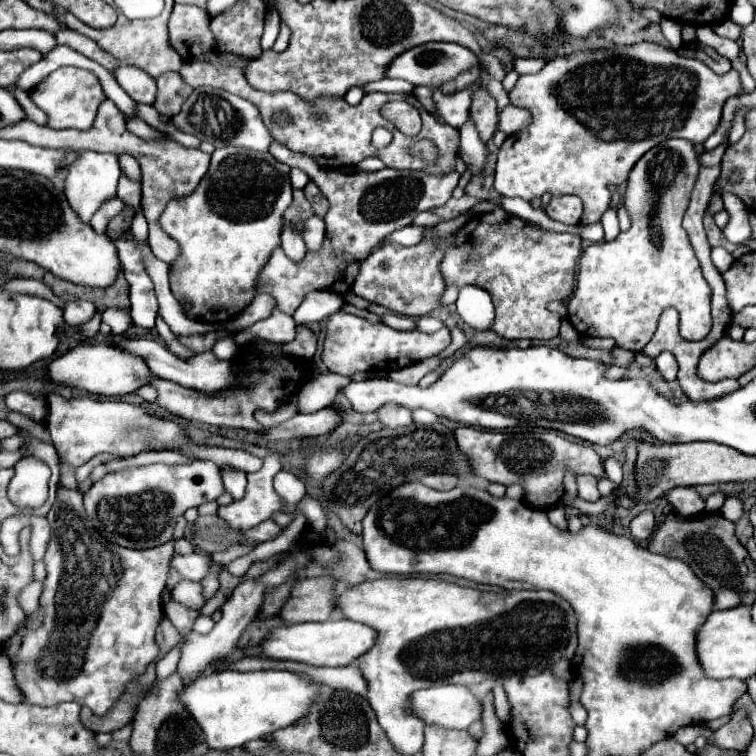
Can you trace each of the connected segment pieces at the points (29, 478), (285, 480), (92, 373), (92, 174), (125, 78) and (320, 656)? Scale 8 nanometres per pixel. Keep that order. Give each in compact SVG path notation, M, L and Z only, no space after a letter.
M23 458L15 464L15 476L9 486L9 498L17 506L37 508L47 500L47 482L51 470L43 462L35 462L35 472L29 470L29 460Z
M279 470L275 474L273 486L275 486L275 492L283 498L285 506L287 506L287 512L293 512L297 502L303 498L303 494L307 494L305 484L295 474L291 474L287 470Z
M81 342L73 350L65 352L61 358L51 362L49 378L55 384L67 384L67 386L73 386L91 394L99 394L99 396L125 396L151 384L151 380L155 380L157 376L151 374L147 362L141 356L125 352L119 346Z
M79 150L75 152L79 158L69 166L69 174L65 178L65 196L71 204L71 208L83 218L83 222L89 222L91 216L99 210L99 206L115 196L117 192L117 180L121 174L119 168L119 158L111 152L101 154L101 152L91 152L91 150Z
M119 66L115 70L115 78L117 78L117 82L121 84L121 88L125 92L131 92L133 98L135 98L135 92L139 92L139 96L143 96L143 92L151 92L149 94L149 100L151 100L149 104L153 104L155 101L157 93L156 81L145 70L139 70L137 66Z
M327 620L309 624L289 624L277 628L263 642L263 654L277 660L297 660L309 666L349 666L367 654L377 640L377 632L353 620Z

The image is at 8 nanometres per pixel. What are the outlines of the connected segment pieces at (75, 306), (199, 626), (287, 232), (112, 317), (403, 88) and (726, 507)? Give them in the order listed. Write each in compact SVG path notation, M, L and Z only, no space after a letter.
M75 300L75 302L67 302L63 308L63 318L69 326L79 326L83 322L89 322L95 316L97 308L93 302L85 302L85 300Z
M199 616L197 620L195 620L195 624L193 624L193 632L197 632L197 634L209 634L211 632L211 628L213 628L213 618L211 616Z
M289 224L283 226L283 230L281 230L281 248L283 248L285 254L287 254L291 260L295 260L295 262L303 260L303 256L305 256L305 252L307 252L301 234L295 232L295 228L289 226Z
M107 308L107 310L101 314L101 318L103 318L105 324L111 326L111 332L113 332L113 334L123 334L123 332L127 332L127 330L133 326L133 322L131 322L131 318L129 318L129 310Z
M383 78L379 81L368 83L363 90L365 92L382 91L387 93L410 93L414 86L401 79Z
M729 496L721 508L721 514L731 520L731 522L737 522L745 512L743 512L743 502L737 498L737 496Z

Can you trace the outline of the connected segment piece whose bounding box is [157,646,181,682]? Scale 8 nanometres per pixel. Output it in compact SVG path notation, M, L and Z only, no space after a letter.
M177 646L177 650L173 650L171 654L167 654L165 658L161 658L157 662L157 682L161 682L163 678L167 678L175 672L175 666L179 662L179 650L181 650L181 646Z

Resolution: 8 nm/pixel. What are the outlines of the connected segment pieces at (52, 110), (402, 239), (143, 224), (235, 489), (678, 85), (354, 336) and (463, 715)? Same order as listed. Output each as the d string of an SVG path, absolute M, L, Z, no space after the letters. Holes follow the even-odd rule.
M61 66L31 90L31 98L47 114L47 126L55 130L63 128L87 130L93 126L97 108L105 100L105 94L93 72L77 66Z
M407 226L403 230L397 230L391 238L387 238L387 242L383 244L391 244L391 242L397 242L397 244L403 244L403 246L415 246L423 240L425 236L425 226Z
M136 210L131 223L131 231L137 242L147 244L148 224L141 210ZM144 218L144 219L143 219Z
M229 470L229 472L223 472L223 484L225 484L225 490L233 496L233 500L241 500L245 496L247 476L245 472Z
M651 42L613 50L577 52L549 60L541 72L519 76L509 94L511 104L523 106L533 114L533 122L515 136L507 136L501 144L495 168L495 190L501 196L523 198L527 202L541 198L545 192L551 196L575 194L583 200L581 224L595 224L609 208L609 184L623 184L635 162L667 138L685 138L693 144L705 142L719 126L725 100L739 92L741 80L737 70L719 76L701 60L683 58Z
M335 312L327 318L327 338L323 346L323 362L331 366L329 370L335 374L353 376L355 372L367 372L367 370L403 368L423 358L439 354L449 344L451 344L451 334L447 328L441 328L435 334L425 334L419 330L399 332L399 330L385 326L383 322L373 324L365 318L359 318L347 312Z
M437 686L417 690L411 696L411 710L419 714L425 724L439 724L443 728L467 730L481 718L481 700L467 686Z

